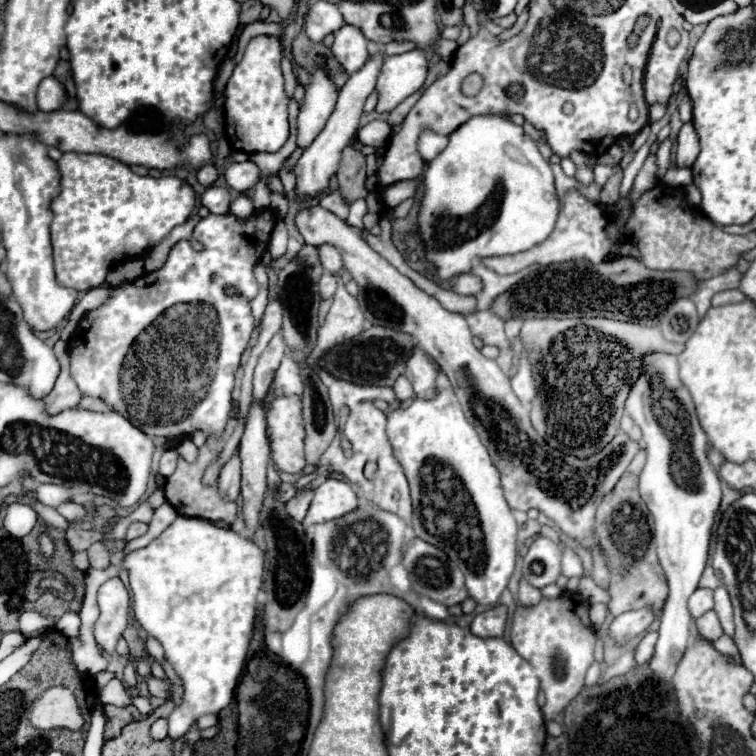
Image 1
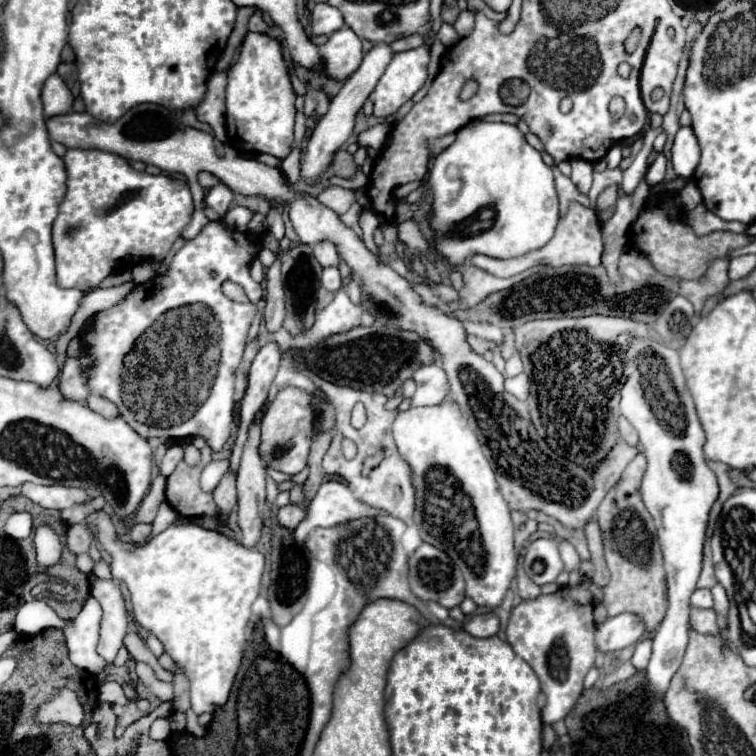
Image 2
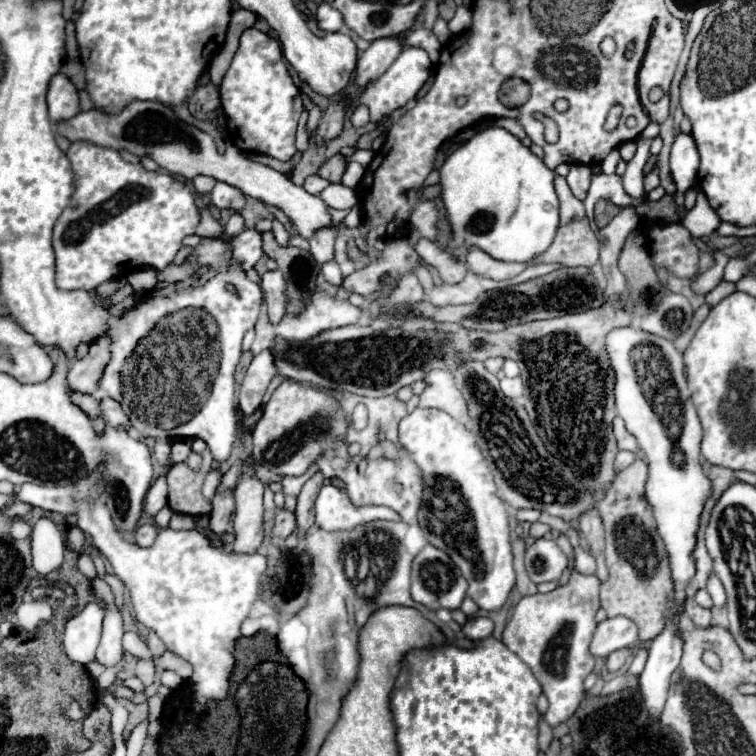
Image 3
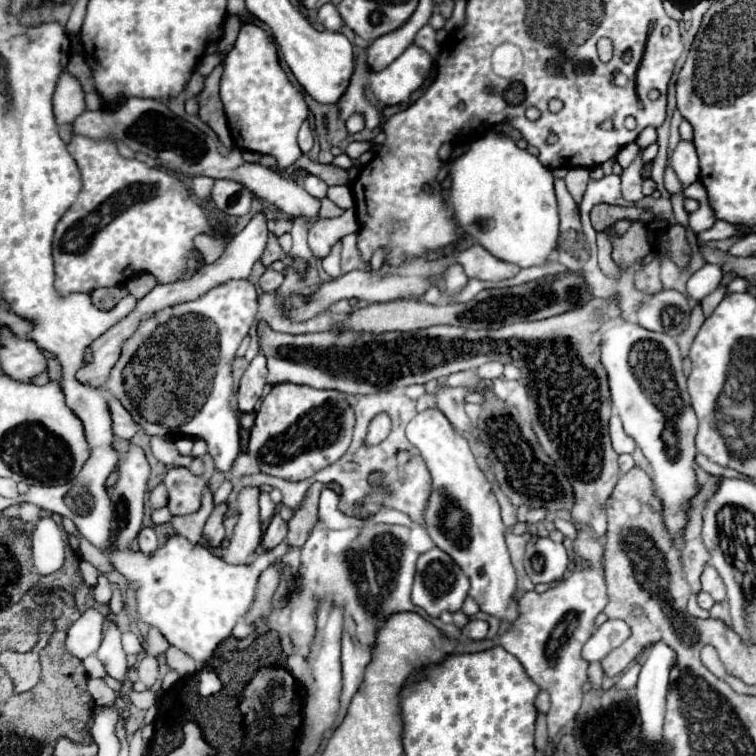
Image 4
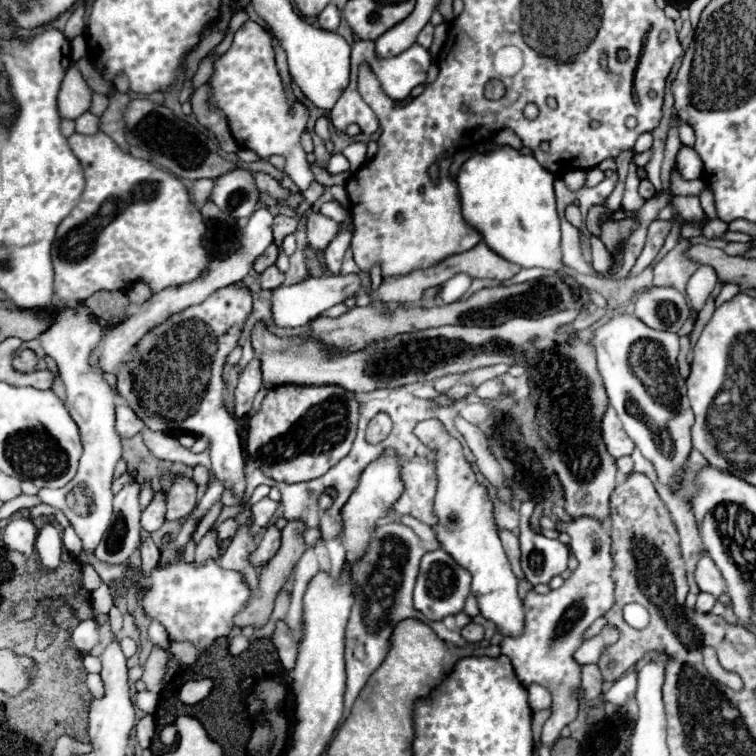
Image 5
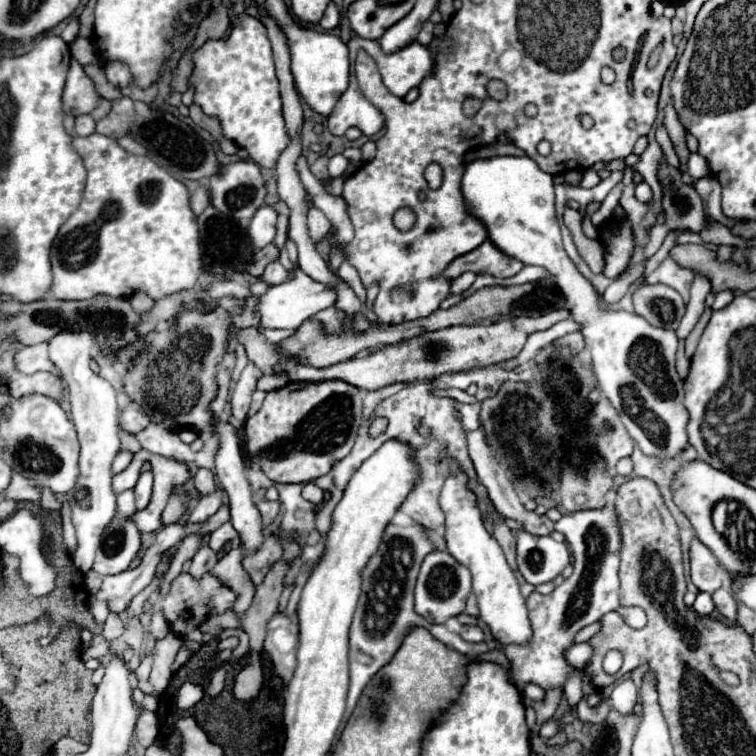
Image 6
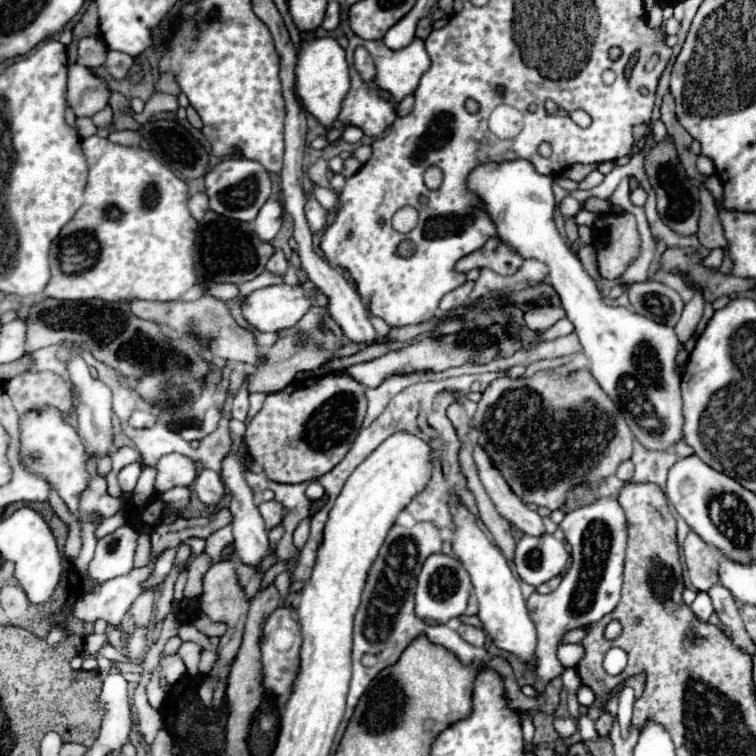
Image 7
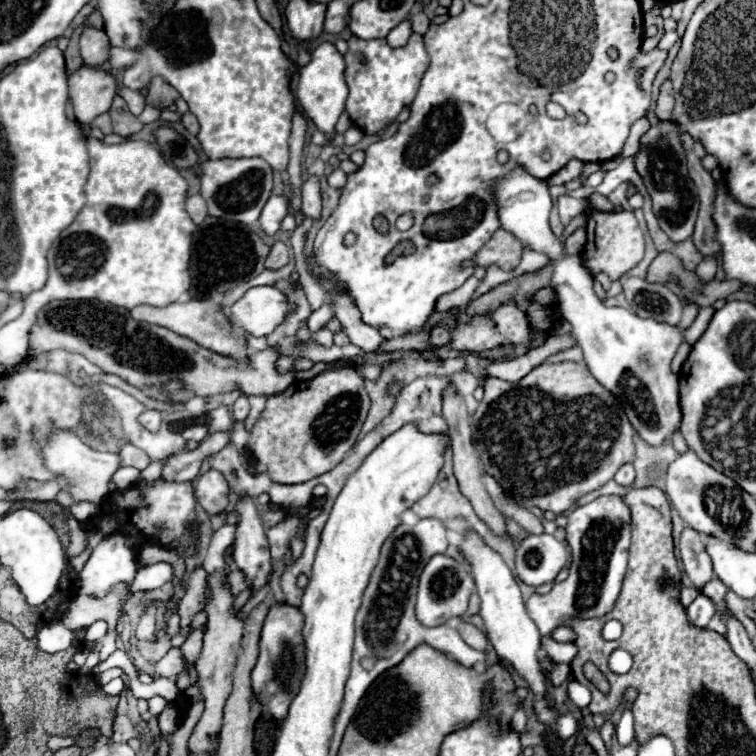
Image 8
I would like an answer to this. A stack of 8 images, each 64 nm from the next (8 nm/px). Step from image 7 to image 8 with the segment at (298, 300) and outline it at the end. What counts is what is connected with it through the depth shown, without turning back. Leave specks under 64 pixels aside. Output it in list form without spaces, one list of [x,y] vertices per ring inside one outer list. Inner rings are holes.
[[[258,286],[250,288],[230,308],[228,318],[238,334],[268,336],[294,310],[296,304],[292,304],[290,298],[276,286]]]

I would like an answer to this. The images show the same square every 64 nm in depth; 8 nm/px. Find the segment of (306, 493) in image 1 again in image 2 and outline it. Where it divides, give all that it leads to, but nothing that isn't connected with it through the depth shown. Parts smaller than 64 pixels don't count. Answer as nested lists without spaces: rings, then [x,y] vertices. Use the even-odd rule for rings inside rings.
[[[288,504],[278,510],[278,516],[280,516],[280,524],[284,524],[286,528],[296,528],[306,516],[306,510],[302,504]]]

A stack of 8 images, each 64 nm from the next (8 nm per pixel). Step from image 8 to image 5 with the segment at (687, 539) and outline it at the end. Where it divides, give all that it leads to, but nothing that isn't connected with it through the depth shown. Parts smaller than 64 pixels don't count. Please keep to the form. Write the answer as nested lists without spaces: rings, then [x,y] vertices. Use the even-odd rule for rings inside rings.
[[[704,554],[696,566],[696,582],[700,586],[702,592],[708,592],[712,596],[720,596],[726,592],[726,584],[724,578],[720,576],[720,570],[716,568],[716,564],[712,564],[710,556]]]

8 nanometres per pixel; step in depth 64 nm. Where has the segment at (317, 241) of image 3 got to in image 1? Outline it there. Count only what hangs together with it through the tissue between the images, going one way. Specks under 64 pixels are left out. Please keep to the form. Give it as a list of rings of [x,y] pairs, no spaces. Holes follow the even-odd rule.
[[[324,244],[320,246],[320,262],[324,266],[326,272],[332,272],[332,274],[338,274],[342,270],[342,258],[340,258],[340,252],[330,246],[330,244]]]

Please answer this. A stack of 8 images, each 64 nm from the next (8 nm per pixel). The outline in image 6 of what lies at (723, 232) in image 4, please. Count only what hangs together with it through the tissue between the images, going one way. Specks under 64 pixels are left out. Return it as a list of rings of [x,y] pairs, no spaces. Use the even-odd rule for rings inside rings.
[[[660,164],[660,184],[664,190],[662,210],[670,230],[692,230],[700,232],[706,228],[708,218],[704,214],[702,200],[694,188],[682,182],[682,174],[668,166]]]

